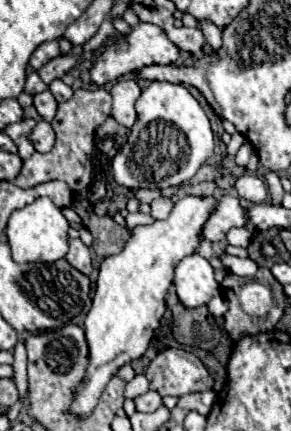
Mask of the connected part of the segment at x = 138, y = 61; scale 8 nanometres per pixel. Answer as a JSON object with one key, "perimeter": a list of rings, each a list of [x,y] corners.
{"perimeter":[[[138,23],[128,37],[118,37],[118,39],[110,41],[108,47],[104,47],[102,57],[98,57],[98,61],[92,67],[92,81],[96,85],[104,85],[104,83],[116,81],[118,77],[122,77],[126,73],[132,73],[132,71],[136,71],[144,65],[176,63],[178,55],[180,55],[178,47],[168,39],[168,35],[160,27],[156,27],[152,23]]]}

